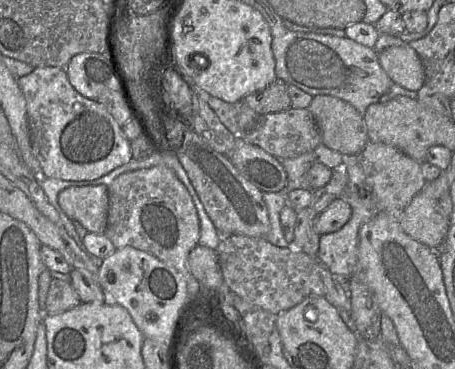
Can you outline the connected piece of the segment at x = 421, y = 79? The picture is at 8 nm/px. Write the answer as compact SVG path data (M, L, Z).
M409 43L388 47L378 52L380 65L399 86L419 91L425 85L425 69L421 58Z

